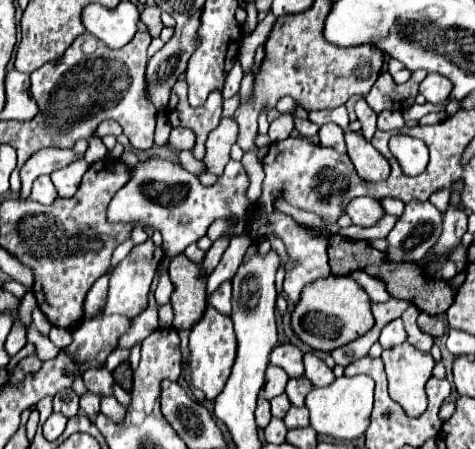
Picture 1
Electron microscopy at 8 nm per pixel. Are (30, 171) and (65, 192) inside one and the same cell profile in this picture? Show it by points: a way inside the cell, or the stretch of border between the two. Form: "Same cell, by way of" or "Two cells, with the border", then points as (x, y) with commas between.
Two cells, with the border (51, 175), (52, 172), (75, 162), (79, 157)

